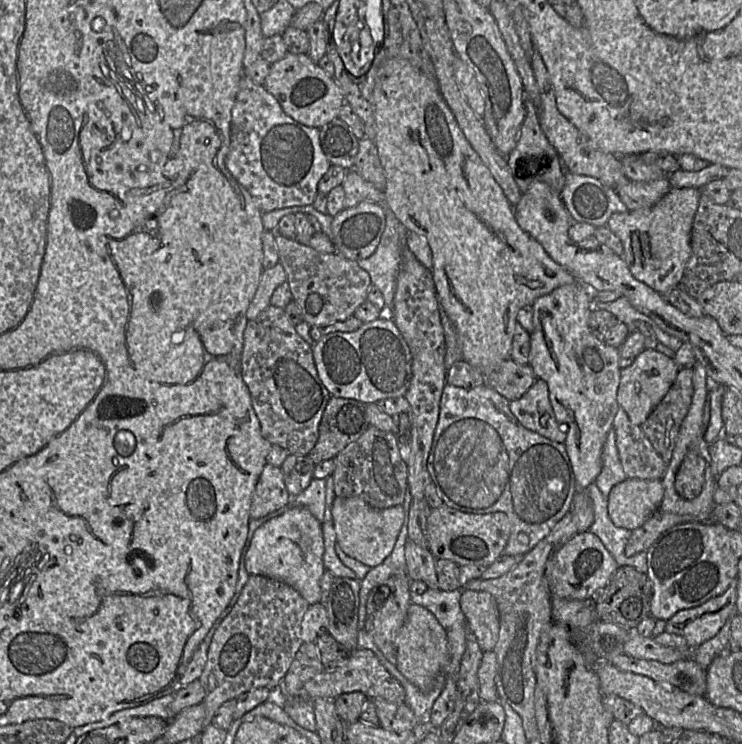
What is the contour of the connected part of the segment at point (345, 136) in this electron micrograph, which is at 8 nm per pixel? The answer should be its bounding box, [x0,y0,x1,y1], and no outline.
[319,118,359,168]

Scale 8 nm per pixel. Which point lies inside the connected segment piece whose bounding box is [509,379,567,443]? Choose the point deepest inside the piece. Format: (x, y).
(533, 410)

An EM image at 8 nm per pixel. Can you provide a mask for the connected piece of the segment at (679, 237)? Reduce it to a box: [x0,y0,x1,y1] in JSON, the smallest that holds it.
[607,188,700,295]

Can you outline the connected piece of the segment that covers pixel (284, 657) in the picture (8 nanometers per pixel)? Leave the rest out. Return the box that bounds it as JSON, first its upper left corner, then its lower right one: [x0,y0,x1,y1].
[199,575,310,727]

